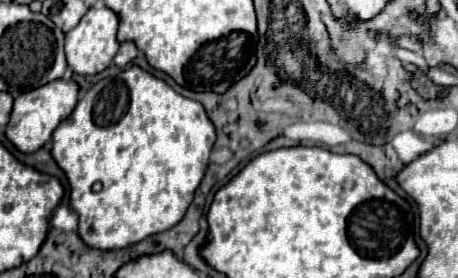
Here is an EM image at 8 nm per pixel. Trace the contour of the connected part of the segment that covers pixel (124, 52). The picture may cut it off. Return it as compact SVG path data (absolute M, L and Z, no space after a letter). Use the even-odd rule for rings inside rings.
M123 42L113 62L123 68L123 66L127 66L131 60L135 60L135 56L137 56L137 46L135 46L133 42Z

